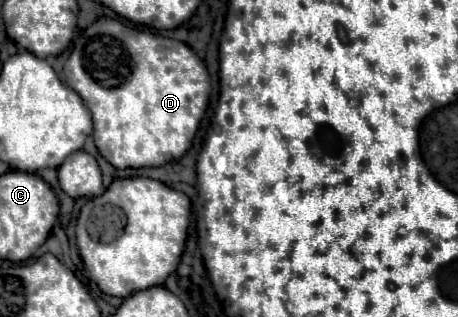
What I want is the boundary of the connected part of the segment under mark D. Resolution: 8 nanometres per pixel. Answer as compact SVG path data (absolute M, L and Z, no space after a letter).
M100 18L96 20L92 26L88 26L82 36L78 38L68 62L64 64L64 80L70 88L74 88L74 92L78 92L86 104L86 108L90 110L92 114L92 120L94 120L94 132L92 132L92 138L94 138L94 144L98 148L98 152L114 166L114 168L154 168L154 166L164 166L172 160L180 160L194 136L196 136L196 130L200 126L200 120L206 112L206 106L208 106L208 96L210 96L210 76L208 76L208 70L204 66L204 62L192 52L192 48L188 48L184 42L178 42L178 40L170 40L170 38L164 38L164 36L156 36L156 34L148 34L148 32L138 32L136 28L128 28L126 24L118 22L118 20L112 20L112 18Z

